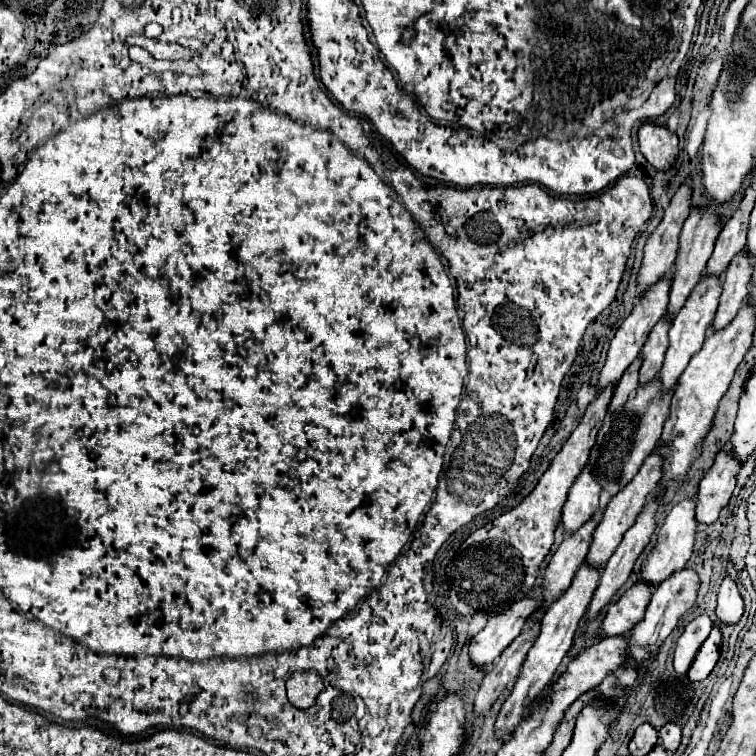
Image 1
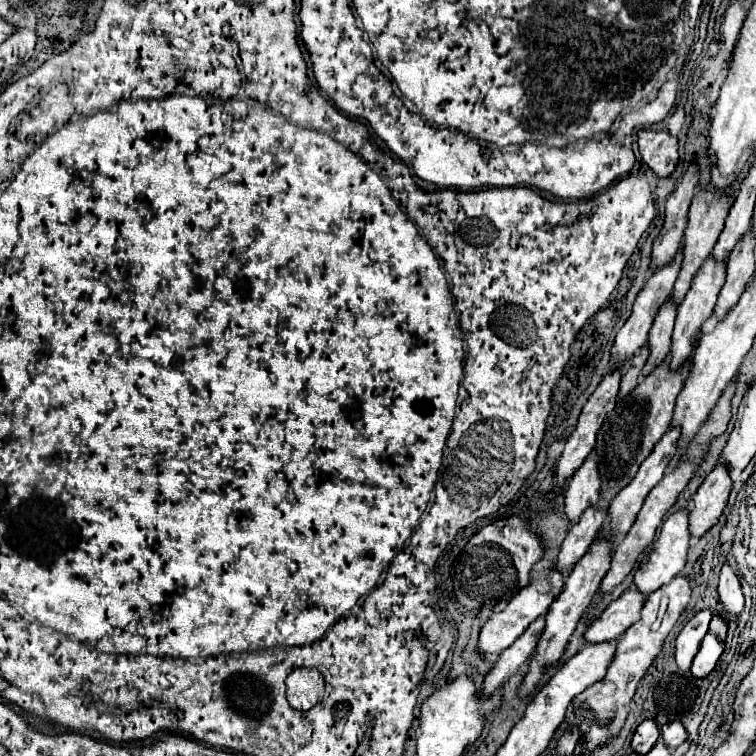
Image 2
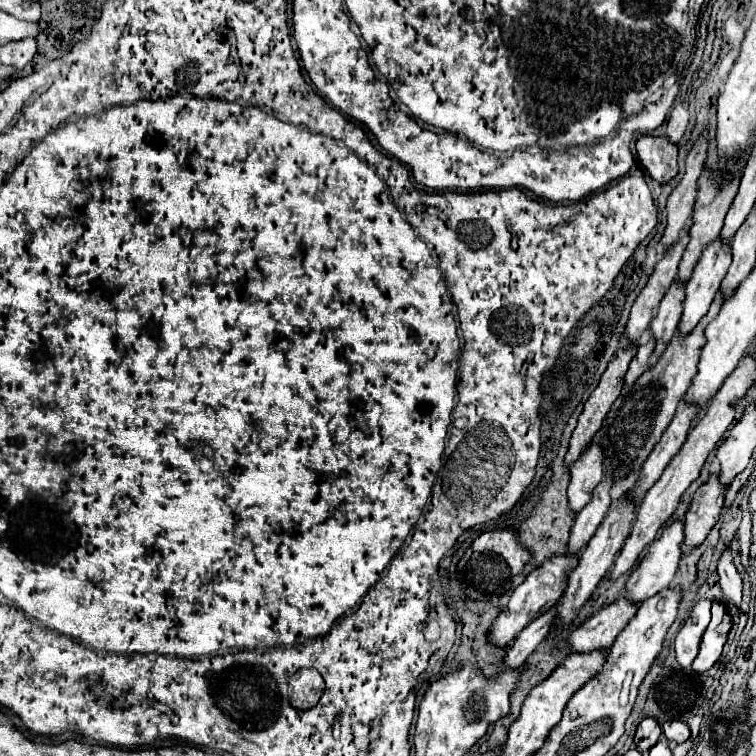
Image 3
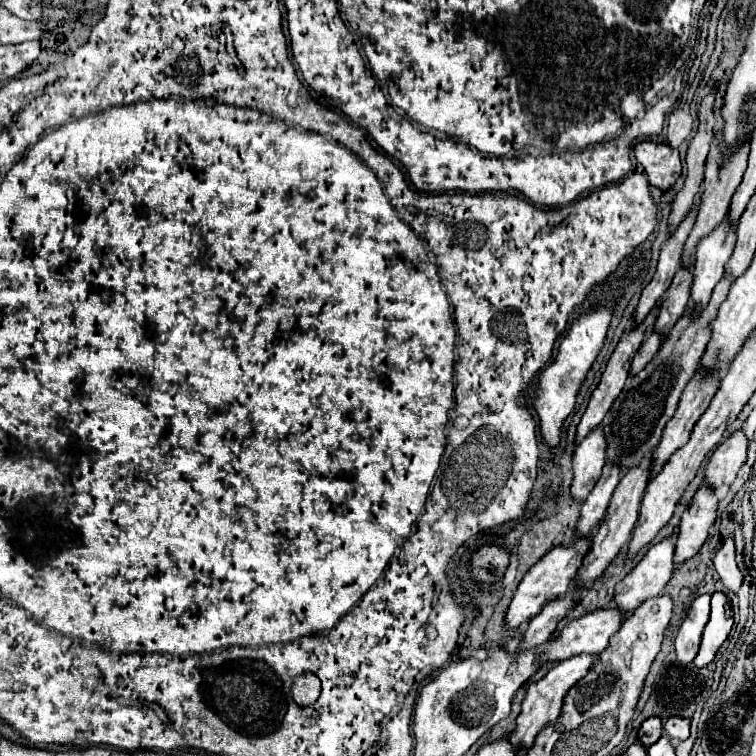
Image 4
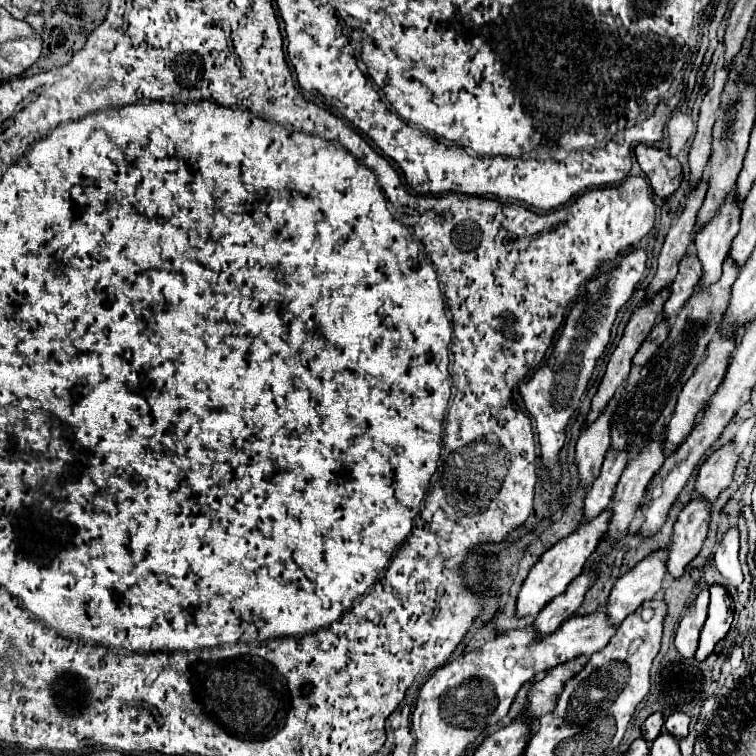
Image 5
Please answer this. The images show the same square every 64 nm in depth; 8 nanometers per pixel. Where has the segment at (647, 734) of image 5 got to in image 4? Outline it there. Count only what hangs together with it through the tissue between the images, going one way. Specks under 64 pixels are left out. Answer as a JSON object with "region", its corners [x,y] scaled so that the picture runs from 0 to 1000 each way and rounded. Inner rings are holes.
{"region":[[[857,950],[849,955],[847,966],[844,966],[844,981],[854,989],[860,989],[876,971],[876,955],[873,950]]]}

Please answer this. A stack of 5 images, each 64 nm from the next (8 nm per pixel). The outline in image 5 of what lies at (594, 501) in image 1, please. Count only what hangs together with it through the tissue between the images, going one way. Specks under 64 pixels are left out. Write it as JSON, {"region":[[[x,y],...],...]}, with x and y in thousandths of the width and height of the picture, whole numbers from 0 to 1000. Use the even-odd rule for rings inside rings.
{"region":[[[810,537],[799,542],[799,548],[775,563],[762,585],[762,616],[765,616],[765,640],[770,646],[780,646],[791,632],[799,601],[807,593],[807,550]]]}

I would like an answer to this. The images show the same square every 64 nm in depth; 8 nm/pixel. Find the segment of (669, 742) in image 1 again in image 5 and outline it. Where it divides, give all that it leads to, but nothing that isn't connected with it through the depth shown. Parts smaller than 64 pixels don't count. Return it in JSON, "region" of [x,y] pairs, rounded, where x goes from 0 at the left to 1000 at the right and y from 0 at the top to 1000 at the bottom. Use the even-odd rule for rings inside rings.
{"region":[[[894,942],[881,952],[878,960],[892,976],[907,976],[910,974],[910,958],[913,958],[913,950],[902,942]]]}

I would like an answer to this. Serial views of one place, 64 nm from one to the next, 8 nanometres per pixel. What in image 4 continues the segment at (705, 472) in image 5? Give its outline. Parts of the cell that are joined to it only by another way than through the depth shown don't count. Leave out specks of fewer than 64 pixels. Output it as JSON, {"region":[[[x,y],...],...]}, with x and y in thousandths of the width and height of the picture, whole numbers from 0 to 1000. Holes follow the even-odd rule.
{"region":[[[976,566],[974,571],[968,571],[968,577],[955,585],[937,616],[934,616],[934,638],[937,643],[942,646],[950,646],[950,643],[966,643],[976,627],[976,622],[987,614],[987,606],[989,606],[989,587],[992,587],[992,579],[984,574],[984,566]]]}

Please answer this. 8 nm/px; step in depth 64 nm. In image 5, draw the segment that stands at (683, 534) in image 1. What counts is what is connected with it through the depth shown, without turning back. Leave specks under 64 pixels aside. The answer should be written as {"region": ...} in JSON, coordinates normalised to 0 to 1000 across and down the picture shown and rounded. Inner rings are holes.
{"region":[[[884,725],[862,730],[847,741],[831,759],[817,765],[812,772],[802,812],[810,825],[820,825],[831,812],[836,812],[849,796],[862,794],[876,780],[884,749]]]}

